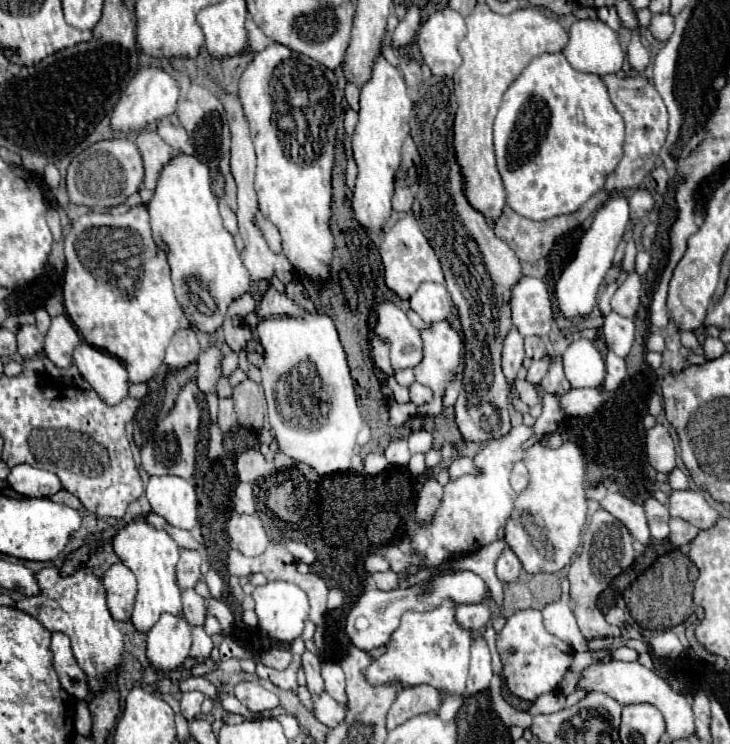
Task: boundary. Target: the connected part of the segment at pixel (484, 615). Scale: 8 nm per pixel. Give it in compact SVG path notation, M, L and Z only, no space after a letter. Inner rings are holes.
M463 604L457 608L457 622L465 630L483 630L491 618L487 604Z

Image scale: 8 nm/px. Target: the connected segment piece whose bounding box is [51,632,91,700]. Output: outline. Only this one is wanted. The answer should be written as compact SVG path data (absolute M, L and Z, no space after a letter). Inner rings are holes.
M55 632L51 638L51 650L53 650L53 666L59 676L61 686L75 696L77 700L83 700L91 694L91 688L87 684L87 674L79 668L73 652L71 642L61 632Z

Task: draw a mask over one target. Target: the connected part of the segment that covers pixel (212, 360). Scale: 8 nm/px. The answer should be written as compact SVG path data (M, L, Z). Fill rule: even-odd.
M209 344L209 348L205 348L199 354L197 360L199 368L197 368L197 384L201 392L215 392L215 384L221 376L221 364L223 364L223 352L219 350L219 346Z

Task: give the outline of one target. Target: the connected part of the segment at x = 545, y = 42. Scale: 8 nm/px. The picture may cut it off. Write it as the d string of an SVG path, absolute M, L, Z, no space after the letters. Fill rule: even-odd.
M479 2L475 10L465 18L467 34L459 42L459 52L463 56L463 64L453 74L455 84L455 98L457 98L457 114L455 114L455 150L457 160L461 164L461 172L465 176L465 192L475 210L479 210L487 220L497 220L501 216L501 210L505 206L505 188L503 180L499 176L497 164L495 164L495 150L493 150L493 120L497 114L497 108L501 104L501 98L509 84L521 74L521 70L539 54L543 52L561 52L567 44L567 30L559 24L555 16L549 16L539 6L527 6L519 8L507 16L493 12L485 2Z

